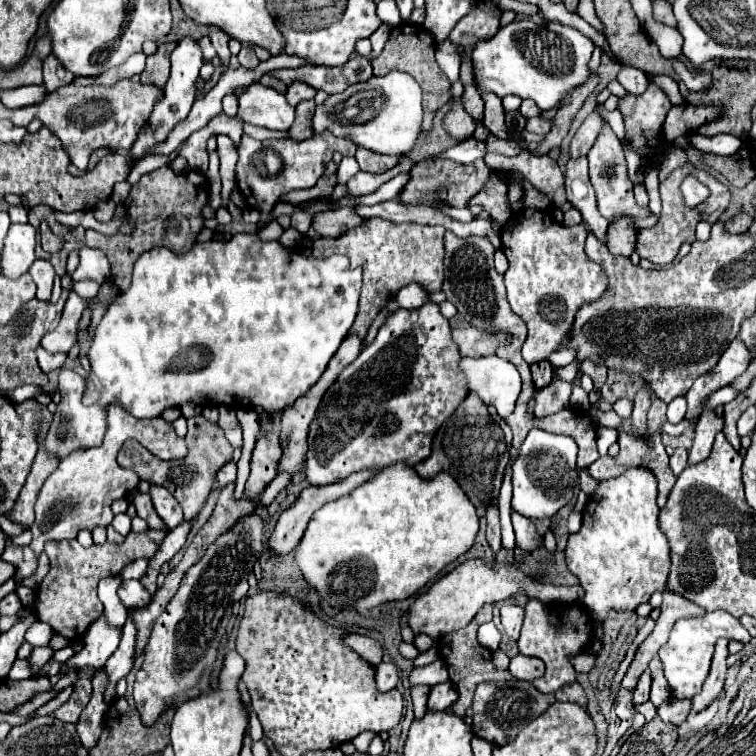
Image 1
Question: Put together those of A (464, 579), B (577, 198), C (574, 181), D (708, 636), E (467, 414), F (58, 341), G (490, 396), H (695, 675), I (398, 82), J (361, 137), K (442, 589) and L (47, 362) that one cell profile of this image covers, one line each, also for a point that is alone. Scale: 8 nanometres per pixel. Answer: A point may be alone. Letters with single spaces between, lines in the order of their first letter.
A K
B C
D H
E
F
G
I J
L

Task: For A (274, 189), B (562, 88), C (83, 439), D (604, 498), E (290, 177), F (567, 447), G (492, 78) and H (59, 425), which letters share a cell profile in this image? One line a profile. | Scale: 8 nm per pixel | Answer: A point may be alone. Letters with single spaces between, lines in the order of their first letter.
A E
B G
C H
D
F

